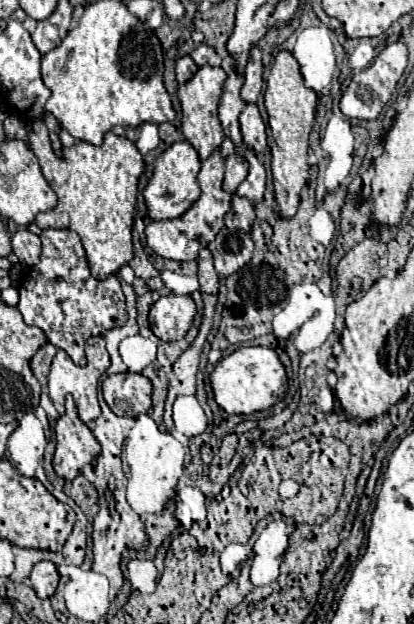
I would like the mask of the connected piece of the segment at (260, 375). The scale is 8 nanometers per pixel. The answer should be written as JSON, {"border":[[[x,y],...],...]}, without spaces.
{"border":[[[242,347],[224,357],[210,373],[210,385],[216,403],[228,415],[250,415],[272,407],[286,395],[288,379],[284,365],[280,363],[274,349],[268,347]]]}

